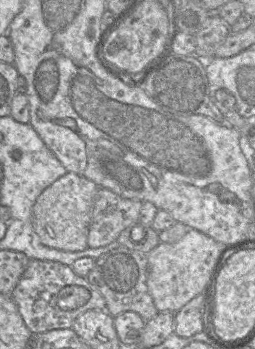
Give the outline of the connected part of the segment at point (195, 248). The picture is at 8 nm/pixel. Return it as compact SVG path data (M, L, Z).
M189 229L175 243L160 242L147 254L147 285L159 312L176 313L190 300L201 294L222 244L212 237Z

